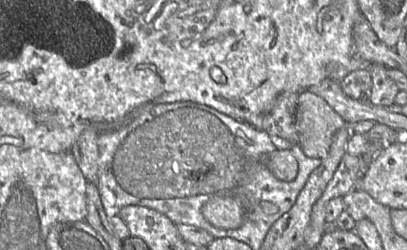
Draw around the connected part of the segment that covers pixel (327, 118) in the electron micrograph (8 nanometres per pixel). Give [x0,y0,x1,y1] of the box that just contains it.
[295,90,346,159]

